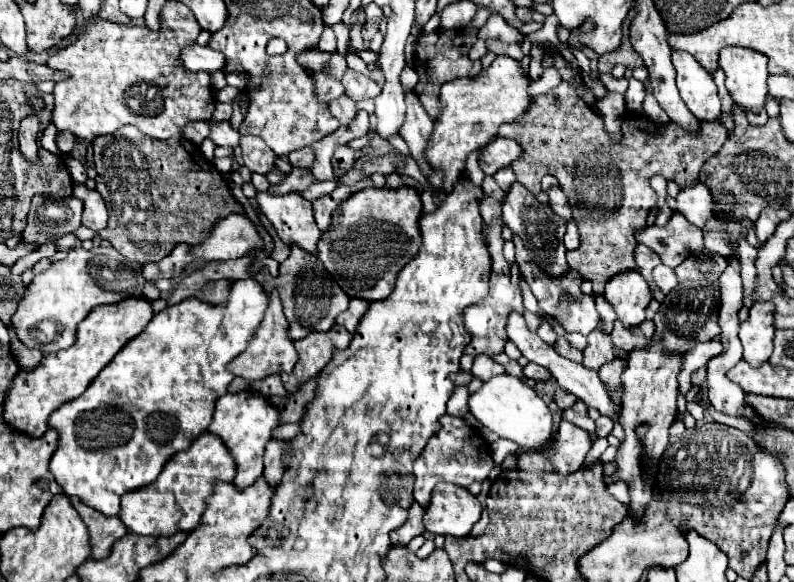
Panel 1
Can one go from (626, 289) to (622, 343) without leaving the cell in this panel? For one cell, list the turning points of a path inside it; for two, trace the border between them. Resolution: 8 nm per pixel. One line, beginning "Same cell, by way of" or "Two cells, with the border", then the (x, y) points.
Two cells, with the border (617, 320), (620, 321), (620, 323), (624, 326), (624, 329), (635, 329), (635, 326), (642, 325), (642, 323), (646, 320)

